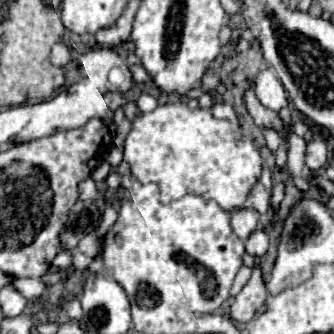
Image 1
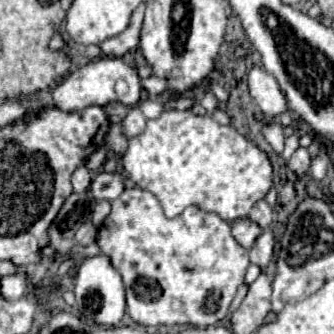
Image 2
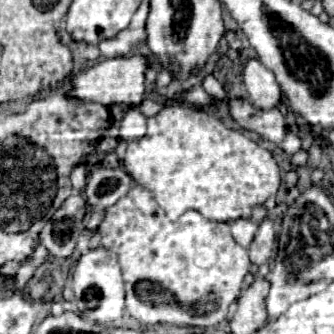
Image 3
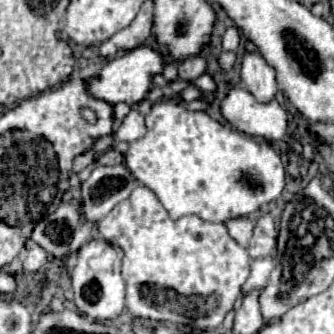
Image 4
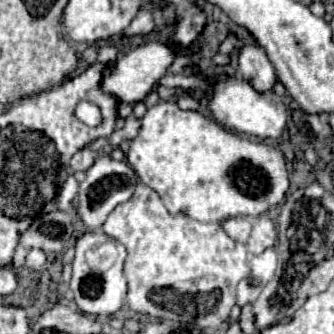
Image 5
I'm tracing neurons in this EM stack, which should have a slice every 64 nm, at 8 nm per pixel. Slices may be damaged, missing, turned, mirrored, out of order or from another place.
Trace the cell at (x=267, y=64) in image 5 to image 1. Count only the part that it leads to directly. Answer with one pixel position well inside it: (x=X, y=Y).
(x=268, y=88)

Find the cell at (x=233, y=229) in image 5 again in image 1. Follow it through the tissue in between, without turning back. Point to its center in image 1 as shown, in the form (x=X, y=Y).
(x=244, y=221)

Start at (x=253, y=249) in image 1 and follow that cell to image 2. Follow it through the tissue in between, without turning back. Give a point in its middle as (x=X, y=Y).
(x=262, y=252)

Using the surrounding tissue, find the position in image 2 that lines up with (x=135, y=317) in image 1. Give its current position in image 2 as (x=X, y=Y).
(x=131, y=306)

